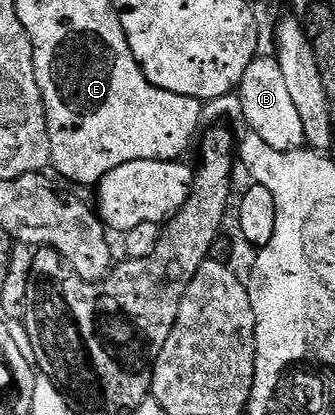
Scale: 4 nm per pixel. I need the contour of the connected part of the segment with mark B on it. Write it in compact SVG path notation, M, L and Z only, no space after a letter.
M259 54L247 66L247 74L243 74L239 89L241 98L241 116L246 120L248 131L259 134L264 144L275 146L284 152L297 152L306 147L303 118L299 118L299 110L295 102L291 102L291 94L287 81L283 78L283 70L279 70L279 62L269 54Z

